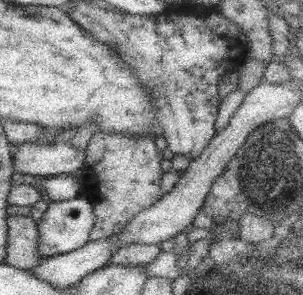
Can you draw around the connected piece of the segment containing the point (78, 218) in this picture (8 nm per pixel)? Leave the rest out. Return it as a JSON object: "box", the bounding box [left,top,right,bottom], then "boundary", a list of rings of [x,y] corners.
{"box":[37,197,96,257],"boundary":[[[76,197],[66,201],[50,202],[37,227],[40,231],[38,251],[43,257],[60,255],[74,251],[89,241],[92,226],[96,224],[96,215],[91,201],[86,197]]]}

